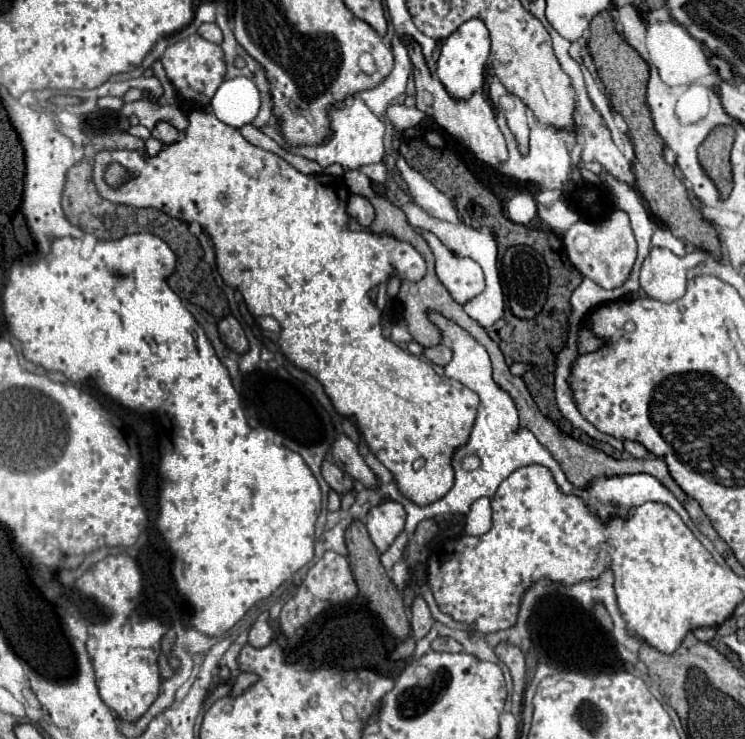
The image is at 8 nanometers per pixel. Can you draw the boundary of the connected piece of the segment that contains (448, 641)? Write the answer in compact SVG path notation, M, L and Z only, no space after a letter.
M436 637L432 641L432 649L434 651L448 651L448 653L460 653L462 651L462 645L452 639L452 637Z

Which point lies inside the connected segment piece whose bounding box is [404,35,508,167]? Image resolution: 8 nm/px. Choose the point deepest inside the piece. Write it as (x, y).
(472, 120)

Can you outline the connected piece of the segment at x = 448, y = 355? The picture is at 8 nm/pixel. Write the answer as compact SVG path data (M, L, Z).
M438 343L438 345L434 345L434 347L424 349L424 357L426 357L428 361L444 367L444 365L452 359L452 351L450 351L450 347L448 347L446 343Z

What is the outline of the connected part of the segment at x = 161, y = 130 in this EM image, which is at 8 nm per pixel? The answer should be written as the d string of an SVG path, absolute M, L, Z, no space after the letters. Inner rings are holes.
M158 121L156 127L152 129L152 137L156 137L162 143L176 143L178 137L180 137L180 133L168 121Z

